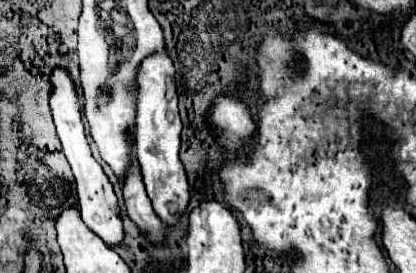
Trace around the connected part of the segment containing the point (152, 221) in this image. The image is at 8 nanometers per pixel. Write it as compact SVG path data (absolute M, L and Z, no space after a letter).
M130 155L130 163L124 177L126 181L122 181L122 195L124 195L128 217L148 235L152 243L160 243L164 239L164 225L150 205L150 199L142 183L138 159L132 155Z

